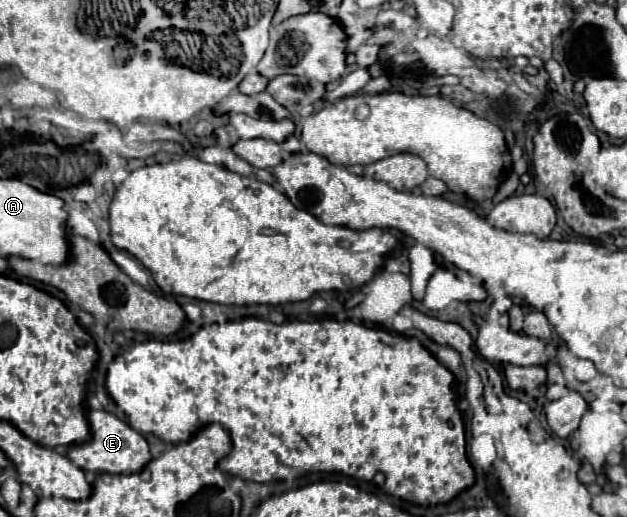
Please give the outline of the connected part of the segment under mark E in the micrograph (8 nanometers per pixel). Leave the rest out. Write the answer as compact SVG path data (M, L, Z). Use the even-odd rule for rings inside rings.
M87 409L87 421L91 429L91 439L85 443L71 445L67 451L67 457L83 471L93 473L137 473L141 471L153 457L149 453L147 441L131 429L125 421L117 419L113 413L107 413L103 409Z

